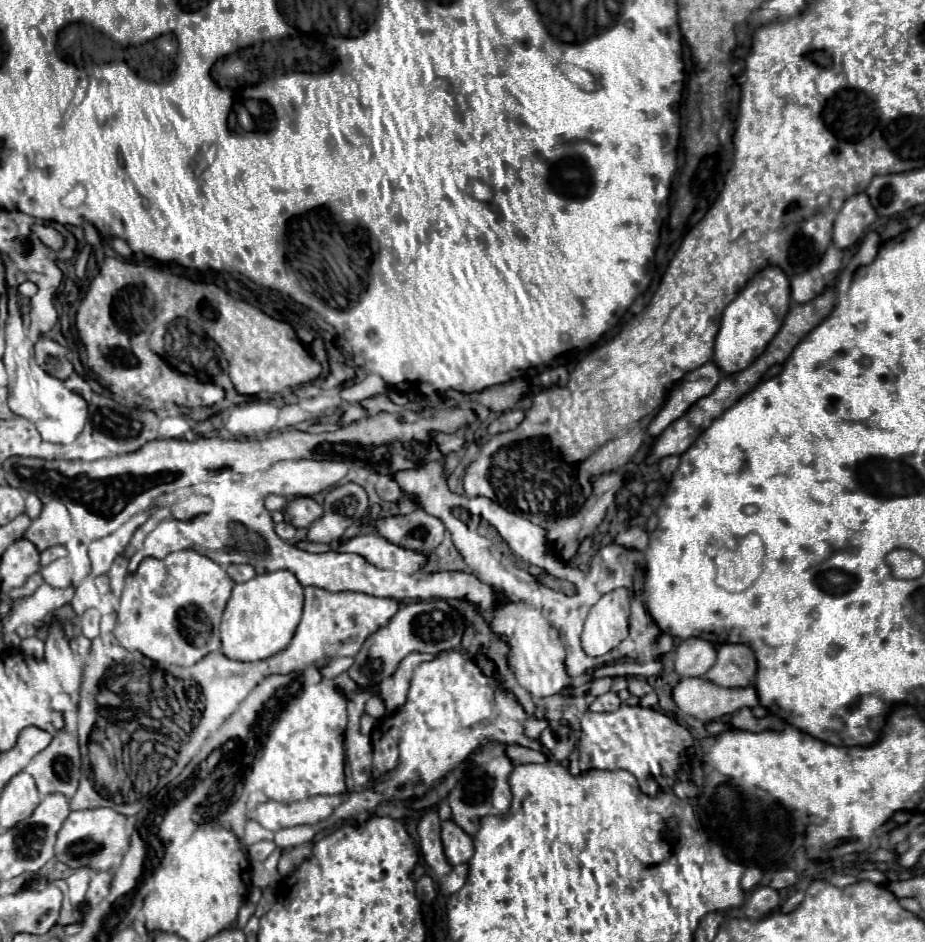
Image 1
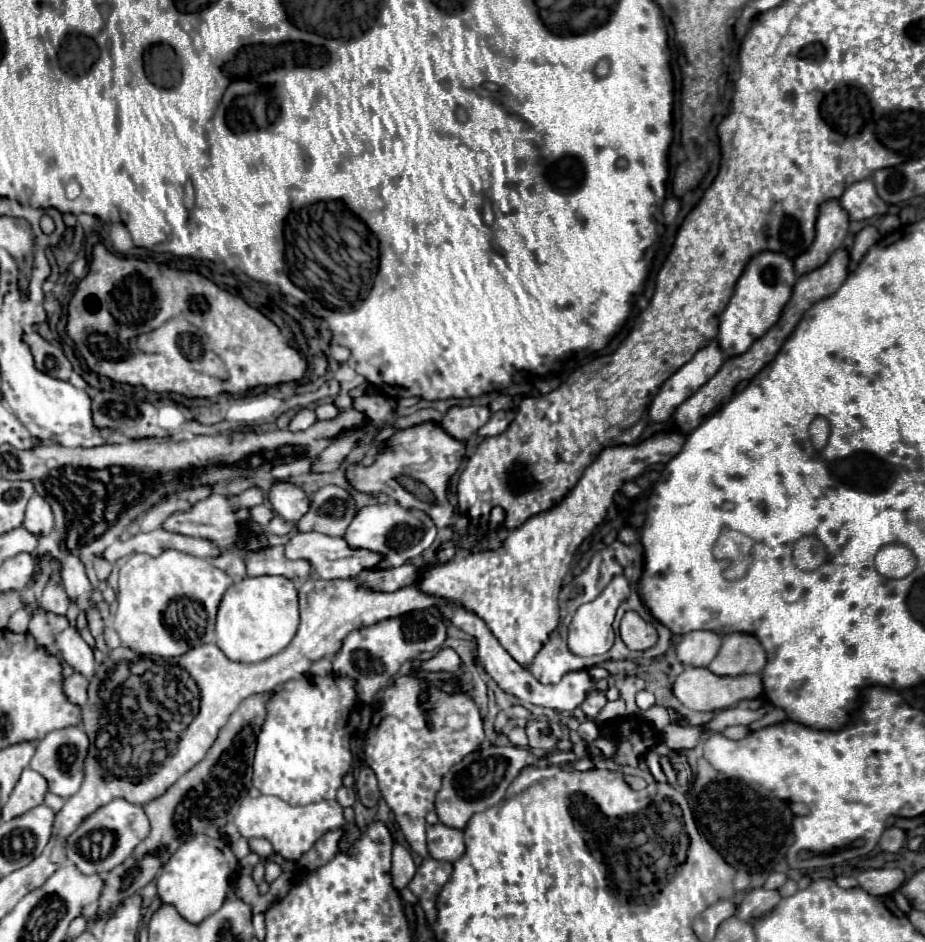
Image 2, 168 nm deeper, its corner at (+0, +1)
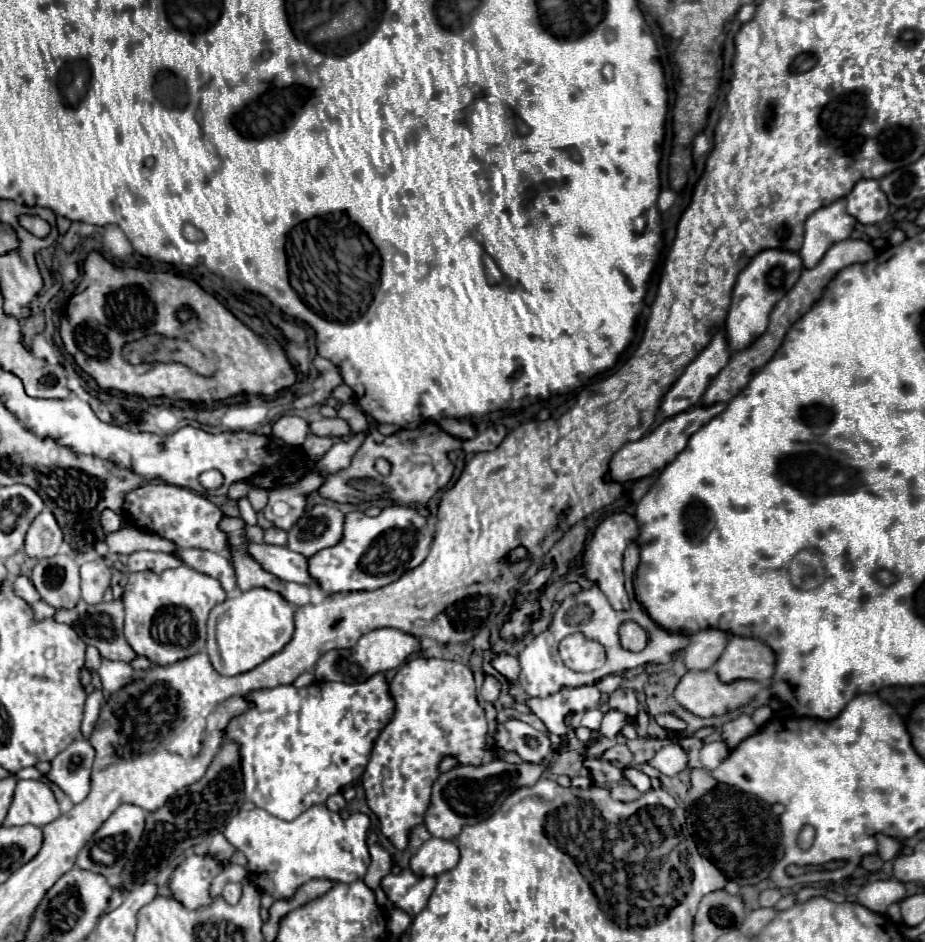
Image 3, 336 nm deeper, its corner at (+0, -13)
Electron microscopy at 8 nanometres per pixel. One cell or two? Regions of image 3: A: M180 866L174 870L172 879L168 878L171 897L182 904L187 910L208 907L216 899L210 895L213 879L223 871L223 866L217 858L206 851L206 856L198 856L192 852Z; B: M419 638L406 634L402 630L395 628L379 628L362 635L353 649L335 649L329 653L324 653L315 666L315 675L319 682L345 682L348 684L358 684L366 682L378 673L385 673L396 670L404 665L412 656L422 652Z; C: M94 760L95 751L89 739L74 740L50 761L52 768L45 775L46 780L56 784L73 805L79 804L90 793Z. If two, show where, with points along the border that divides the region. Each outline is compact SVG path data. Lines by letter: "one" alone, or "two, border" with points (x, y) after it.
A: one
B: one
C: one

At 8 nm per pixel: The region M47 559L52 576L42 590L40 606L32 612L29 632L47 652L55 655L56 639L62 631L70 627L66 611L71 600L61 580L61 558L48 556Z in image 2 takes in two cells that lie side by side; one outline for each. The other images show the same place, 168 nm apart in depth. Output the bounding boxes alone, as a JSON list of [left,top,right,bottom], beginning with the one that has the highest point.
[[40,556,71,616],[29,605,70,655]]

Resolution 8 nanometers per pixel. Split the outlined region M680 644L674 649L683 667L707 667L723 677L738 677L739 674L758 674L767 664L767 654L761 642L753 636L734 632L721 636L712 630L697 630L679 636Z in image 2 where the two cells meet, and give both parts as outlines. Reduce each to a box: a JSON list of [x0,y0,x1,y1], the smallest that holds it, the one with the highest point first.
[[674,630,722,667],[707,632,767,677]]

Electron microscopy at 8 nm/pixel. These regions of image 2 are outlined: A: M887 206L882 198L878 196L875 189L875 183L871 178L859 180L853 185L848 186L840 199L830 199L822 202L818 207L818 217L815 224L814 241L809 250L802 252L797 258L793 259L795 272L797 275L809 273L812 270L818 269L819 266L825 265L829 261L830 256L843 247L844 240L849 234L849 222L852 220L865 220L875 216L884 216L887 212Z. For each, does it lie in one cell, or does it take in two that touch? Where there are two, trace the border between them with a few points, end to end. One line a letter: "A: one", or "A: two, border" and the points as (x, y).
A: two, border (839, 199), (839, 204), (851, 220)

